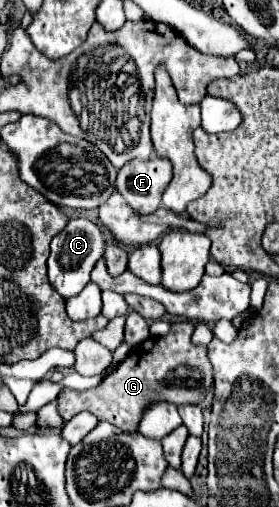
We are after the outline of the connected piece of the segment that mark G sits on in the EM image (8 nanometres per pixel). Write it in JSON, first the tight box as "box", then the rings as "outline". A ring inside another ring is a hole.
{"box":[57,322,213,434],"outline":[[[177,322],[167,336],[147,338],[141,346],[135,346],[98,386],[84,391],[63,387],[57,397],[61,418],[67,422],[87,410],[99,420],[107,420],[119,430],[133,434],[137,432],[141,414],[153,402],[173,402],[175,406],[201,404],[213,386],[213,370],[207,358],[207,346],[195,346],[191,342],[193,330],[195,324]]]}

